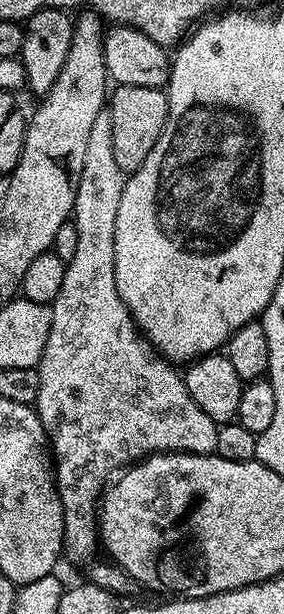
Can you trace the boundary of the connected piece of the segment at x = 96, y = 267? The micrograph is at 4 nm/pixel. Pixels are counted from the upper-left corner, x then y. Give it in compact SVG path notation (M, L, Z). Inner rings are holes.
M104 112L97 116L93 129L89 131L85 164L81 164L81 180L77 184L73 211L77 252L73 252L73 260L66 263L61 292L57 292L49 306L49 340L45 340L45 352L37 367L39 391L33 403L53 451L55 485L59 488L59 499L64 509L63 548L66 557L83 563L96 557L97 507L110 470L118 471L124 464L134 463L149 454L213 454L219 435L219 426L205 416L197 404L193 404L193 396L189 396L189 388L183 383L183 374L175 371L178 369L168 359L157 356L117 292L115 237L124 181L123 170L117 168L117 160L113 156L113 120L110 113Z

